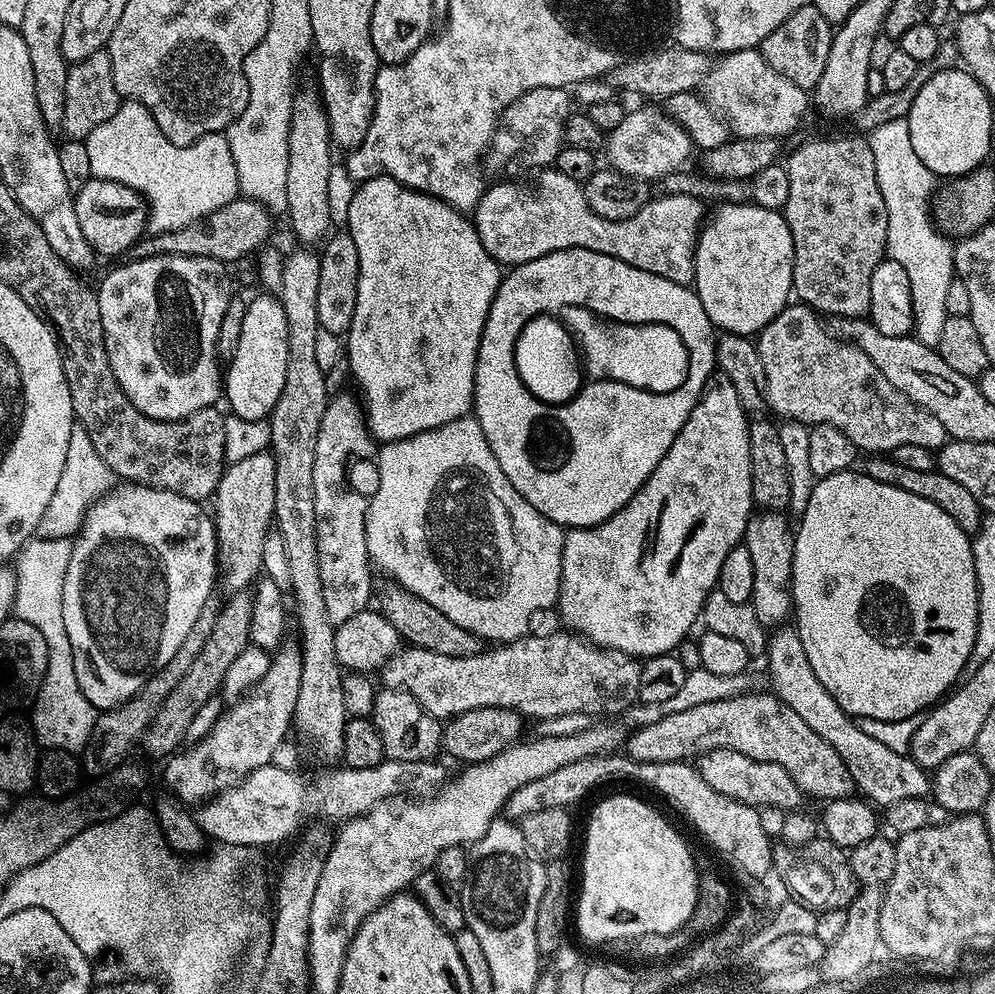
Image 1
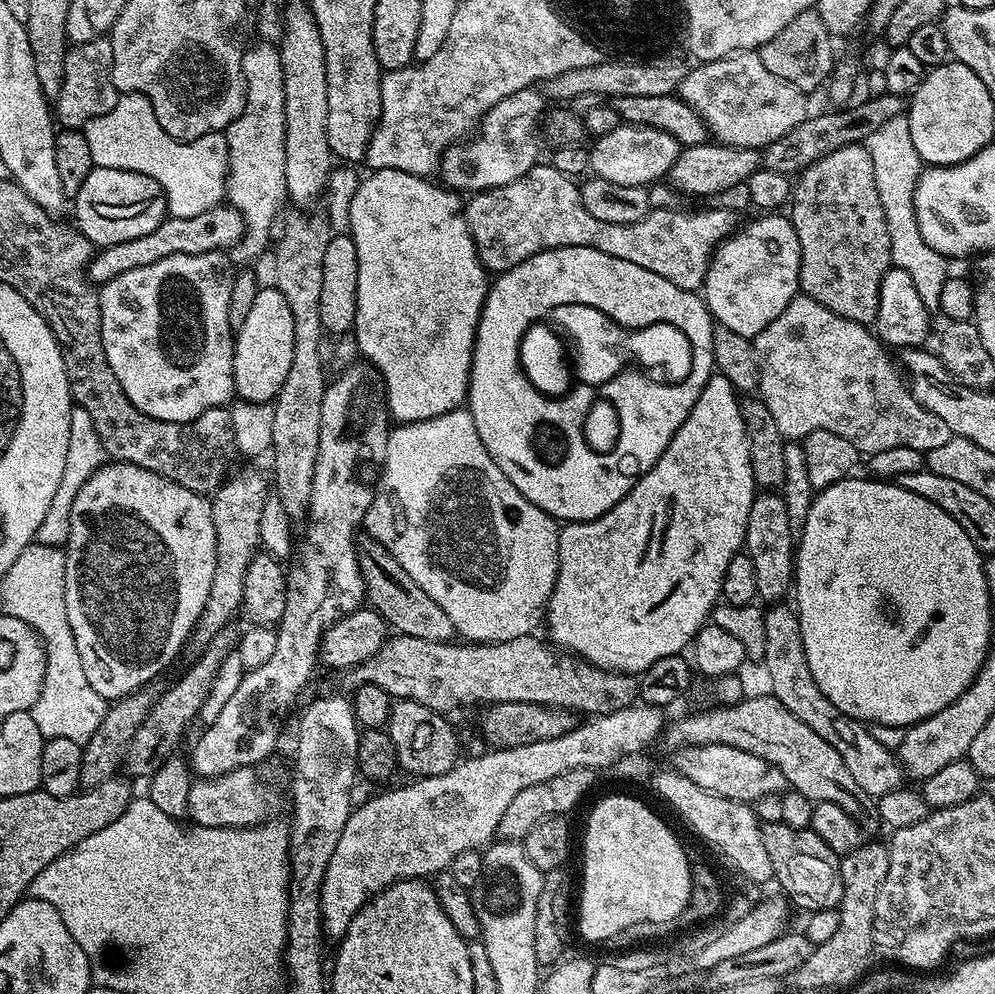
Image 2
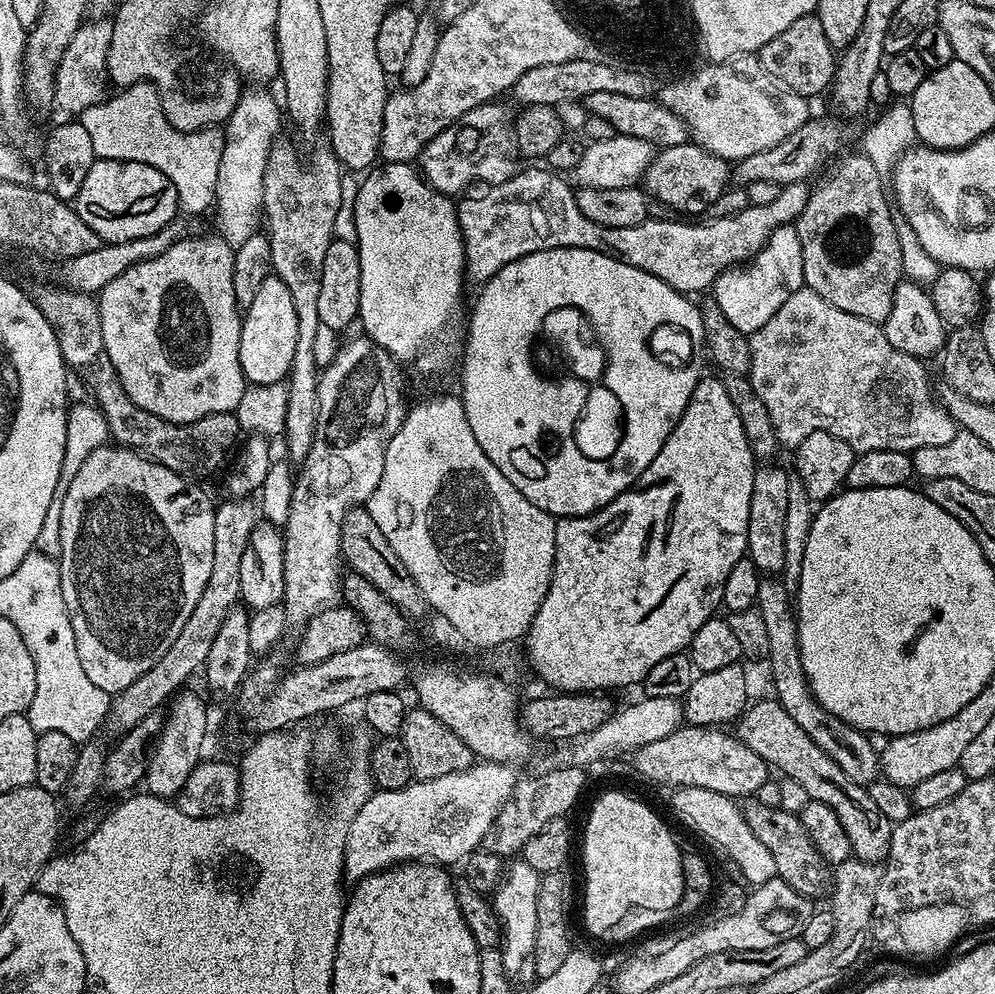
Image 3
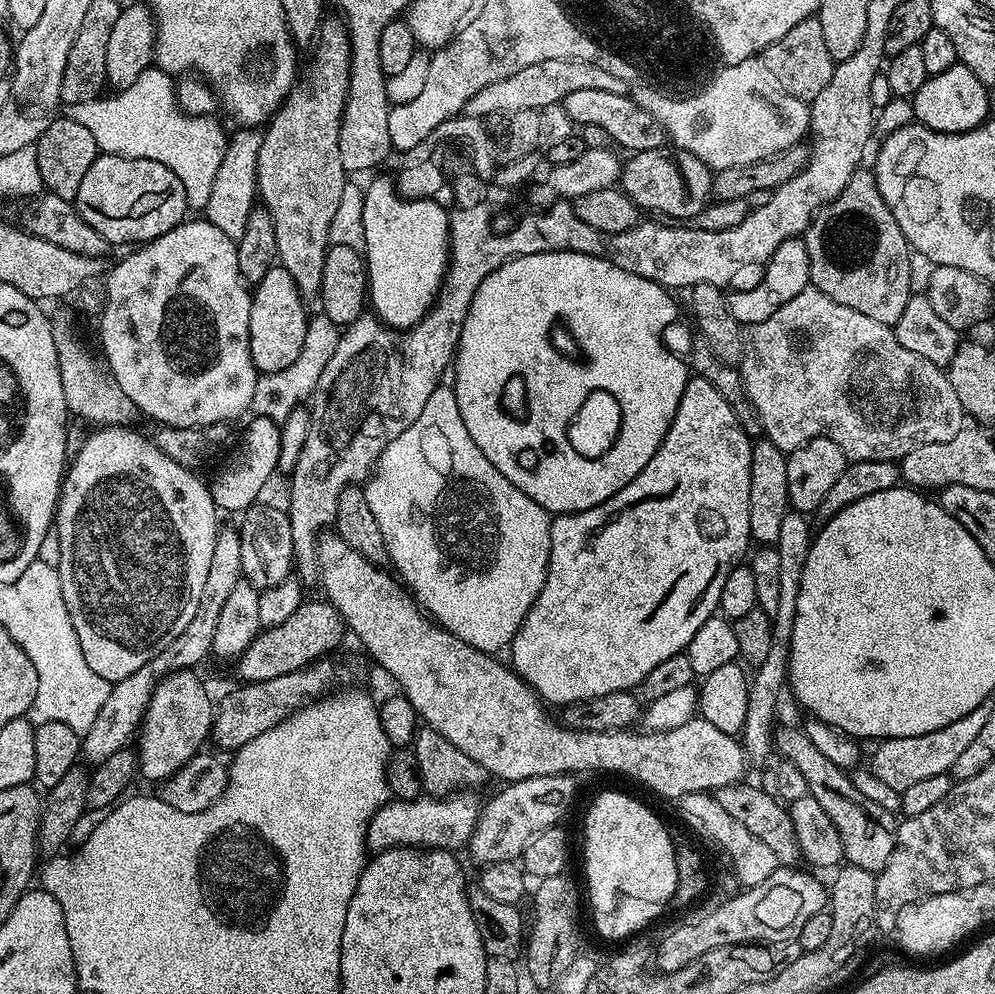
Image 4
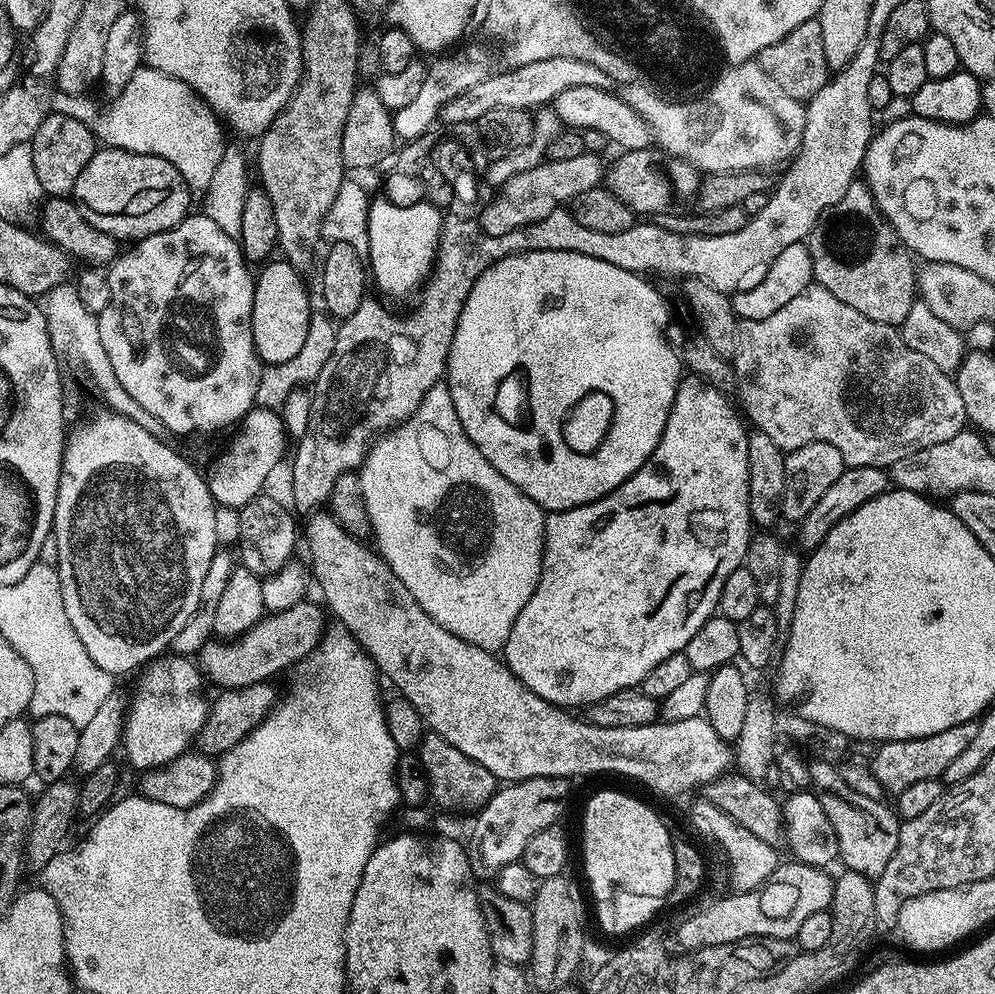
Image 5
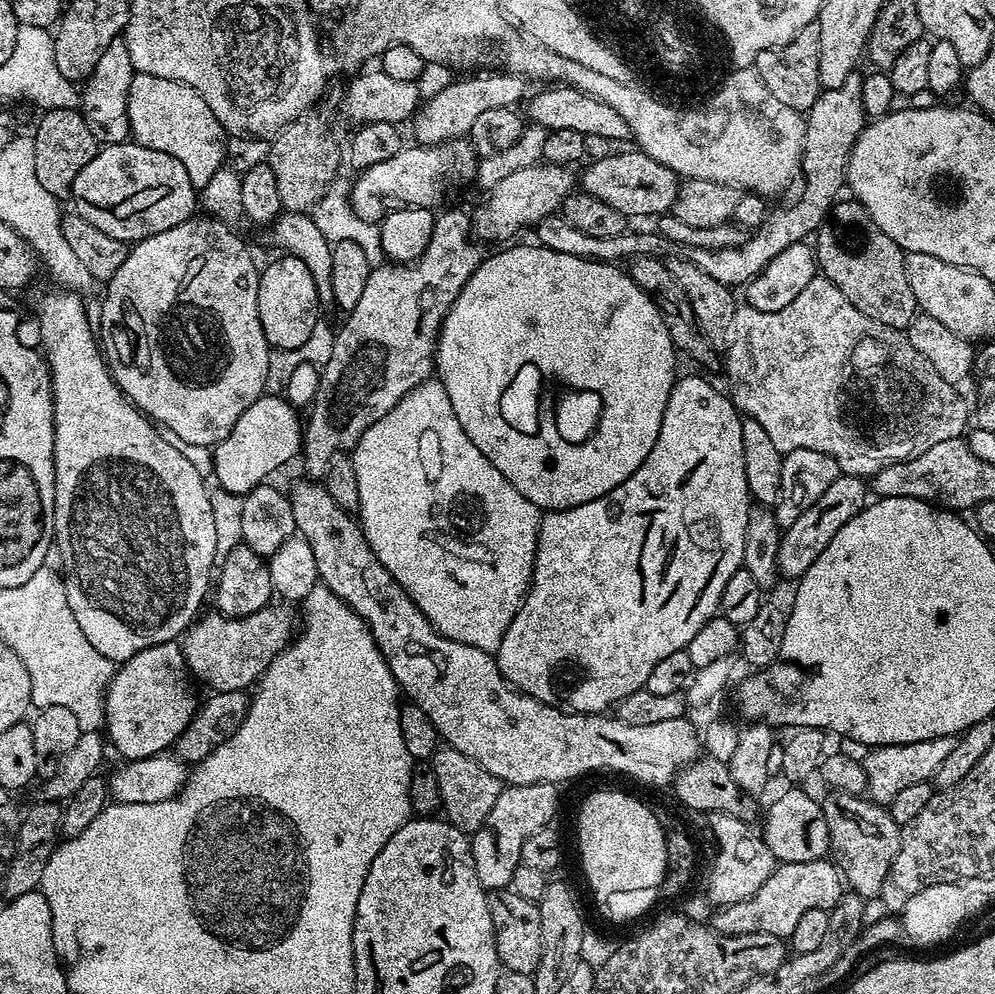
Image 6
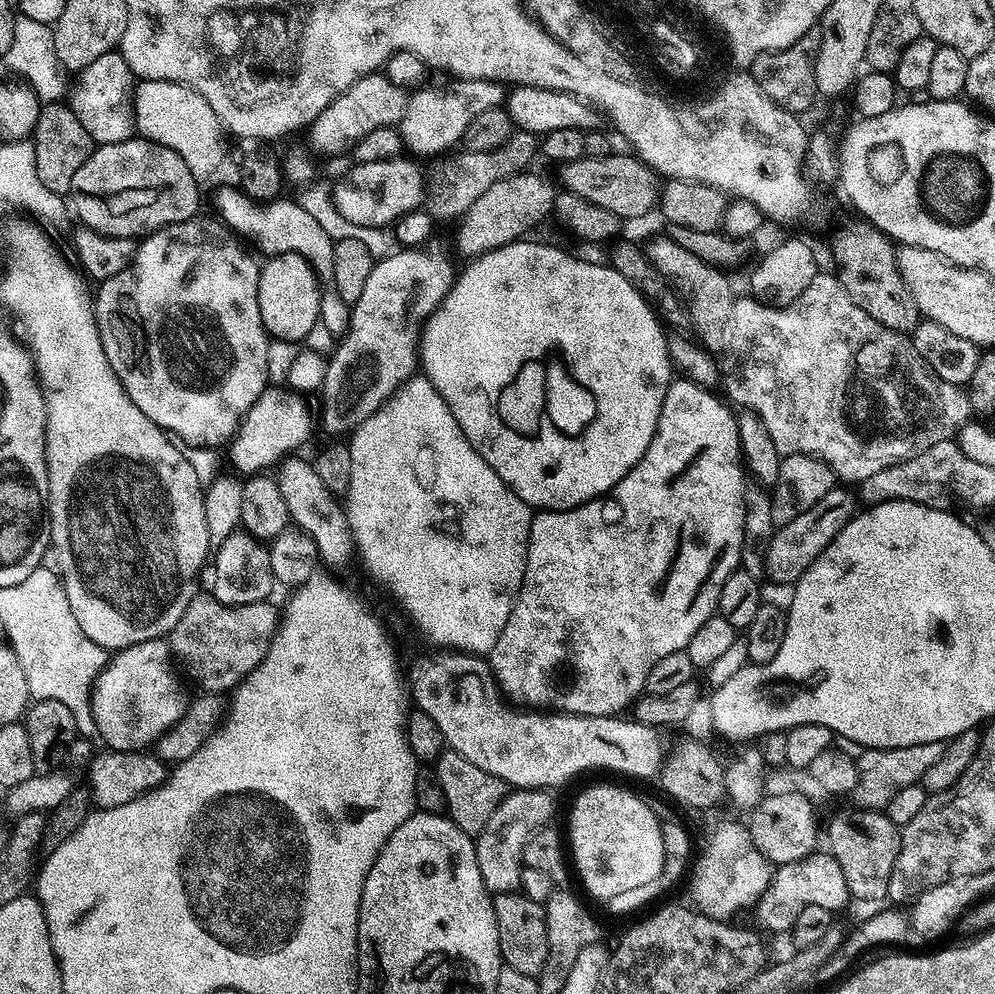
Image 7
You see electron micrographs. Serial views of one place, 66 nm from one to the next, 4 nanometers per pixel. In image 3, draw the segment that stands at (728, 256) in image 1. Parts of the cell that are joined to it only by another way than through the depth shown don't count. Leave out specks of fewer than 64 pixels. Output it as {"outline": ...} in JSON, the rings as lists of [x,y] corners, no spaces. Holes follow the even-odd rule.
{"outline":[[[784,224],[778,230],[774,230],[774,234],[770,234],[770,238],[762,246],[762,250],[758,250],[751,260],[737,267],[727,268],[712,285],[710,296],[716,301],[718,310],[722,310],[722,314],[726,314],[726,318],[730,322],[730,326],[734,326],[734,330],[751,334],[762,330],[762,326],[766,326],[766,322],[770,322],[770,318],[774,318],[774,314],[778,314],[779,308],[786,303],[786,298],[790,298],[790,294],[794,294],[802,287],[804,287],[802,242],[798,238],[795,227],[792,224]]]}

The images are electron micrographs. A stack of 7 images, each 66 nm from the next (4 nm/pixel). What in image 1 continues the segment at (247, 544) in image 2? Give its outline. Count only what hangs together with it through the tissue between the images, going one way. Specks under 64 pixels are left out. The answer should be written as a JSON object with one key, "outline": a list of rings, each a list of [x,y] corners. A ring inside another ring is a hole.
{"outline":[[[262,451],[229,463],[216,487],[214,523],[218,580],[229,590],[244,590],[255,585],[263,569],[262,548],[274,524],[274,478],[276,457]]]}

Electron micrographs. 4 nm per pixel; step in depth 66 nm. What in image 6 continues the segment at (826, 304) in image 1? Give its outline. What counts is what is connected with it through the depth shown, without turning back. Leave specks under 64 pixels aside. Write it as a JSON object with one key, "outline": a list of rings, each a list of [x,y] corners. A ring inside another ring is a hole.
{"outline":[[[855,198],[841,199],[839,202],[833,204],[830,213],[830,219],[821,224],[814,236],[814,251],[816,254],[816,263],[819,271],[830,282],[834,282],[834,286],[838,286],[838,290],[842,290],[842,294],[846,294],[846,298],[850,298],[850,302],[854,302],[854,306],[858,306],[858,310],[862,310],[862,314],[866,314],[866,318],[874,318],[874,322],[882,322],[882,326],[890,326],[891,328],[898,328],[907,330],[912,325],[912,319],[918,315],[916,306],[916,299],[914,298],[914,290],[910,290],[910,278],[906,278],[906,262],[904,249],[898,246],[898,242],[894,242],[894,238],[890,238],[890,234],[886,234],[877,226],[870,218],[870,214],[860,205],[860,201]]]}

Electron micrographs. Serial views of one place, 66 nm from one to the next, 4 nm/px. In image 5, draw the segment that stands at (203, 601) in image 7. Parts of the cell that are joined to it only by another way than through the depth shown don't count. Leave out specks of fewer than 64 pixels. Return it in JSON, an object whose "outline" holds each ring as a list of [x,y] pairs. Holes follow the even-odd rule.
{"outline":[[[304,599],[296,606],[275,614],[266,614],[243,636],[235,638],[213,638],[200,647],[198,665],[209,681],[217,684],[217,689],[241,688],[271,681],[271,676],[289,669],[305,660],[325,633],[324,616],[326,612],[319,603],[311,604],[311,599]]]}

